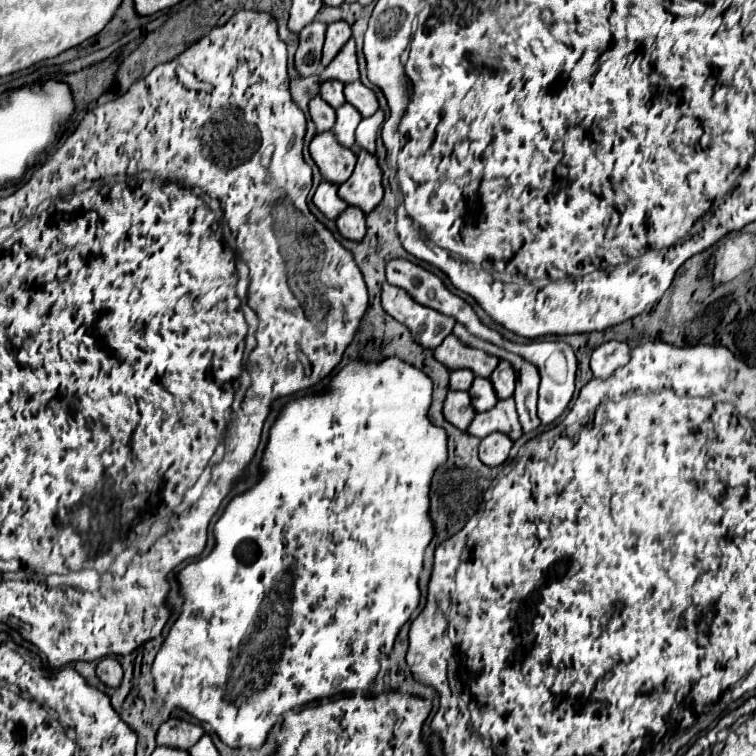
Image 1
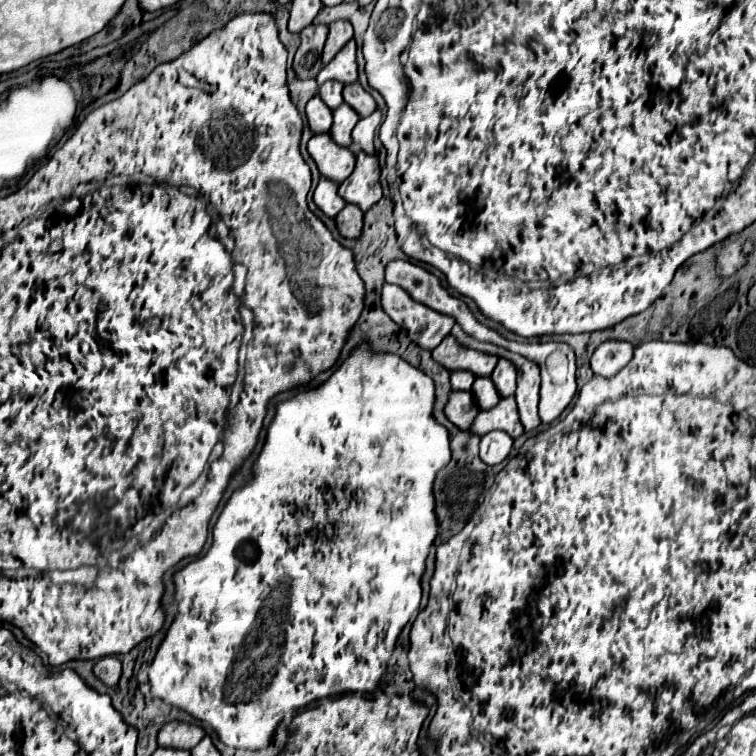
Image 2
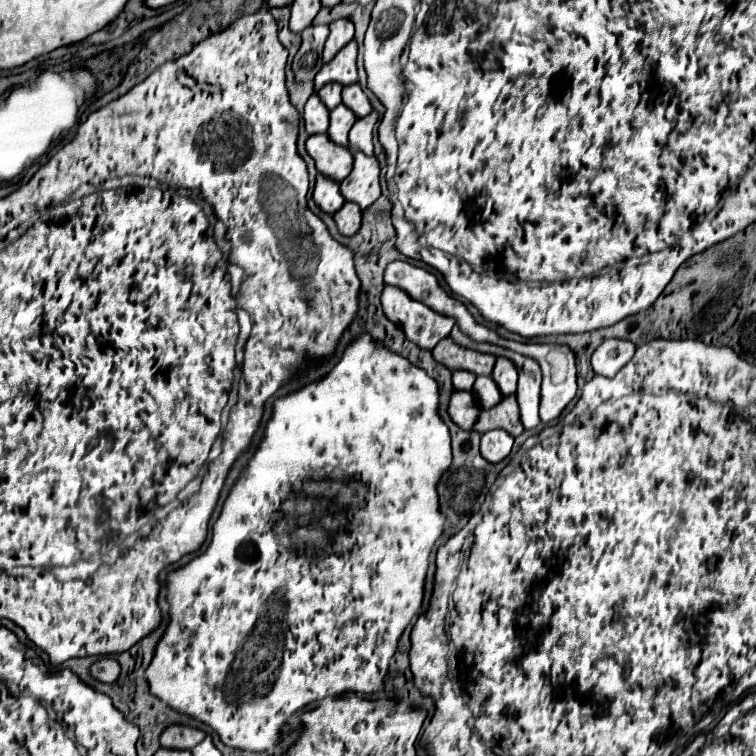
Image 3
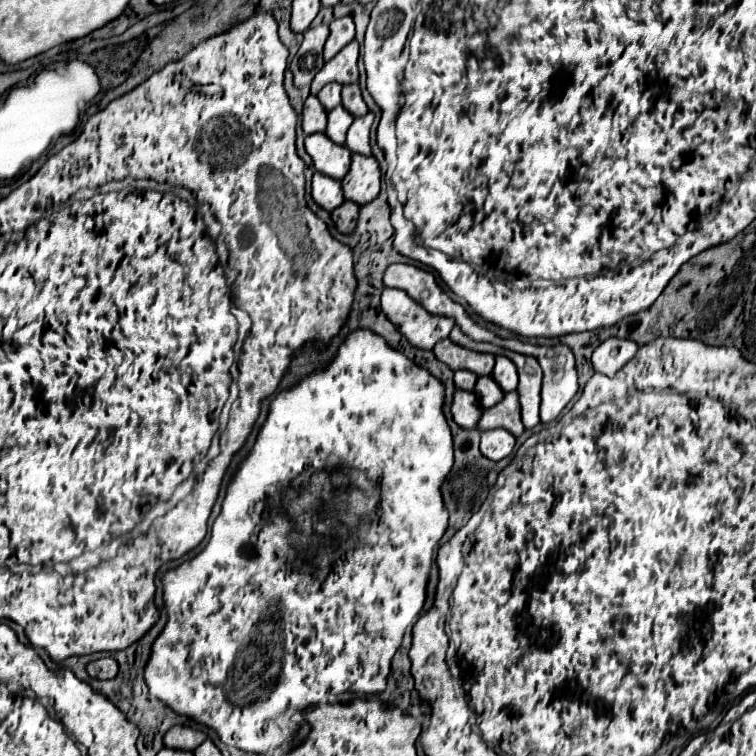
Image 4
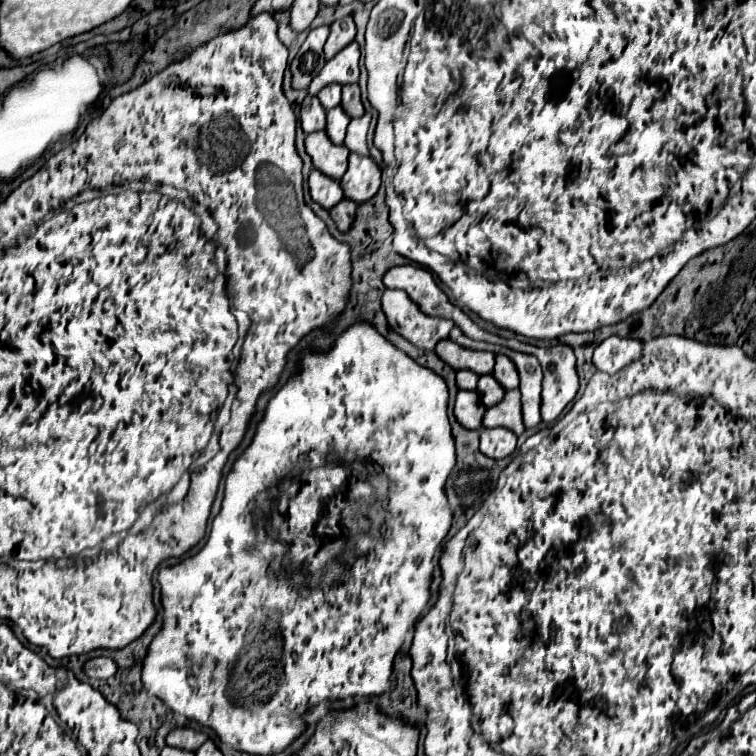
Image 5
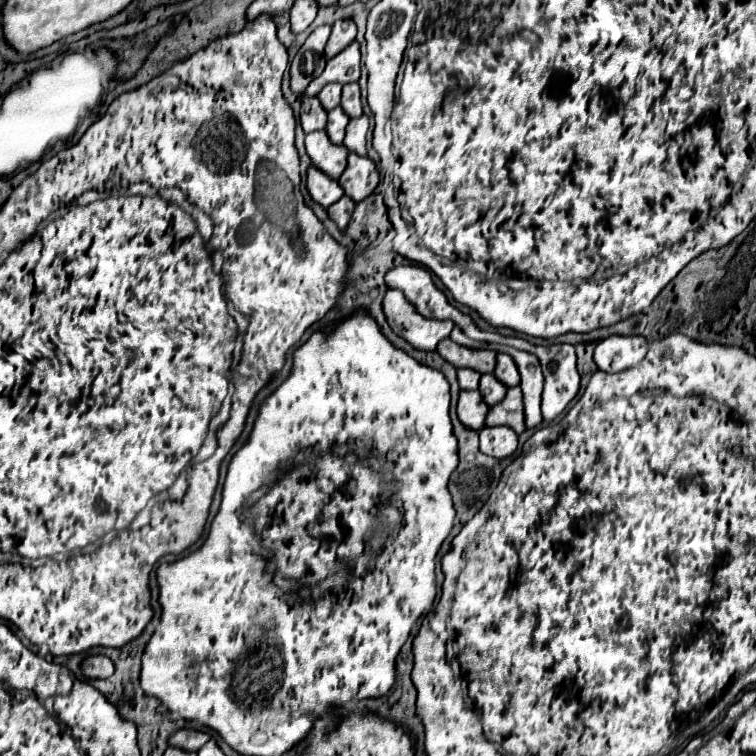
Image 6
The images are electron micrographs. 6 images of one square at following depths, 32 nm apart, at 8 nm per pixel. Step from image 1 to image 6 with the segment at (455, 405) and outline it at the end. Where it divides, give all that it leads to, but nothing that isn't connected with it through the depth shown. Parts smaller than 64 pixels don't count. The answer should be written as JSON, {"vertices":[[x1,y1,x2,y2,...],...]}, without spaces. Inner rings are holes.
{"vertices":[[478,390,474,392,460,392,460,400,458,400,458,418,460,422,464,422,468,428,480,430,484,428,486,422,486,414,488,414,488,404,482,400,482,394]]}

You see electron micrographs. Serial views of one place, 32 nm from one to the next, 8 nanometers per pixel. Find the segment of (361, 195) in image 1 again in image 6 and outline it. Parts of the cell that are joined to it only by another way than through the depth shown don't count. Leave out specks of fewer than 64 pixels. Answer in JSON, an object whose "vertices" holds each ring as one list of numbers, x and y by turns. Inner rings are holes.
{"vertices":[[350,152,348,166,338,182,344,188,346,196,350,196,354,202,360,202,364,200,364,196,370,196,374,192,378,180,380,176,374,162,368,156,358,156]]}

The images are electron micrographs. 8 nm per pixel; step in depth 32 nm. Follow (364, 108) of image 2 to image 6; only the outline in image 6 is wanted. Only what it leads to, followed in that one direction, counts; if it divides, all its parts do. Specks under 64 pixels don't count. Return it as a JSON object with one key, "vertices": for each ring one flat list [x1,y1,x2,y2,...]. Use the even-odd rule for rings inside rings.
{"vertices":[[346,84,342,88,342,110,350,118,362,116,362,102,360,102,360,86,358,84]]}

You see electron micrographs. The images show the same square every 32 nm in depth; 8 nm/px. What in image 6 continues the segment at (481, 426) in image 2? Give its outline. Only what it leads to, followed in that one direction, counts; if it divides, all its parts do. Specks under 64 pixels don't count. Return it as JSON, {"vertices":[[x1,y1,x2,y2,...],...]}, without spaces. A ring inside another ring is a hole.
{"vertices":[[520,386,508,388,506,398,490,408,486,426,510,426,518,434,522,434,526,430,524,400,522,400,522,388]]}

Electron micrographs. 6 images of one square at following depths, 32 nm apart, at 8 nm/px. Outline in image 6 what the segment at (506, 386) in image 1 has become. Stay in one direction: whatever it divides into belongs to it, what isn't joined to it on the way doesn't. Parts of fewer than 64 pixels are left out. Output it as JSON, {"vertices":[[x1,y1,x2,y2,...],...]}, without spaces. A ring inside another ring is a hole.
{"vertices":[[498,354,494,374,496,374,496,378,498,378,500,382,504,382,506,386,516,386,516,384,520,384,520,372,518,372,518,368,516,368,516,362,514,362,508,354]]}

